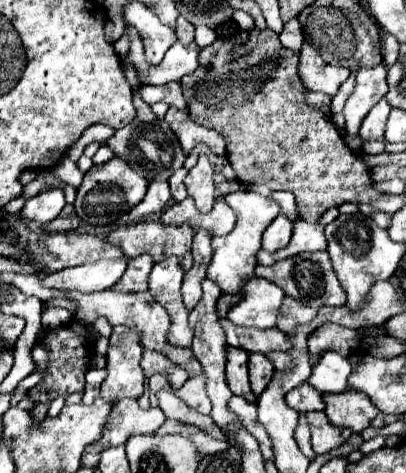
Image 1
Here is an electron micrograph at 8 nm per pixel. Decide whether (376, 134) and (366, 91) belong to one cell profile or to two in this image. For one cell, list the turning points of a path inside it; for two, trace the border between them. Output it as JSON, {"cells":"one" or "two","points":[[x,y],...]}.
{"cells":"two","points":[[359,135],[361,124],[369,110],[386,97]]}

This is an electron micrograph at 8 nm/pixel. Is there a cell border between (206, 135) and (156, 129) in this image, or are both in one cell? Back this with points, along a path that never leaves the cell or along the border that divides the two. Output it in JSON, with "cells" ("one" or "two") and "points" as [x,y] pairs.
{"cells":"two","points":[[164,119],[173,129],[173,134],[177,137],[186,157]]}

